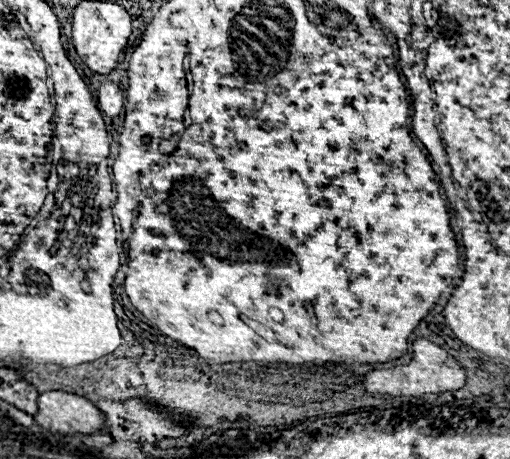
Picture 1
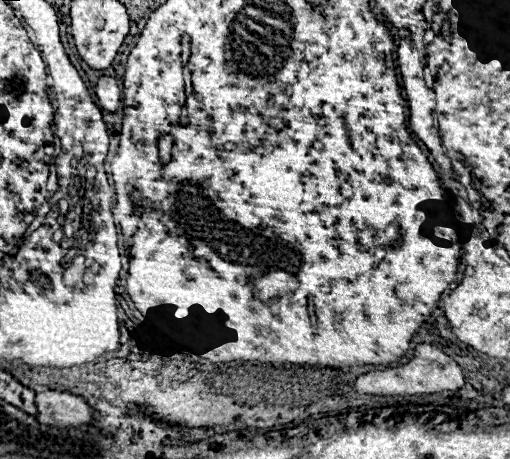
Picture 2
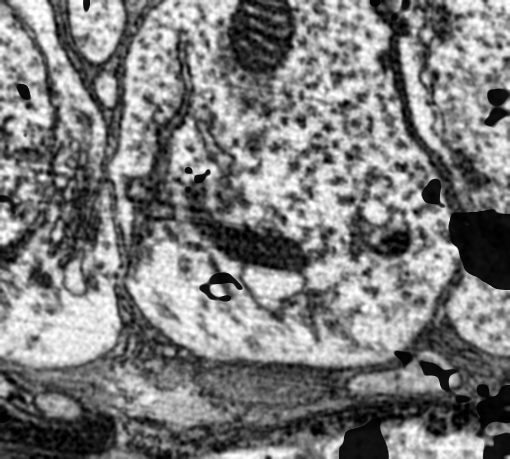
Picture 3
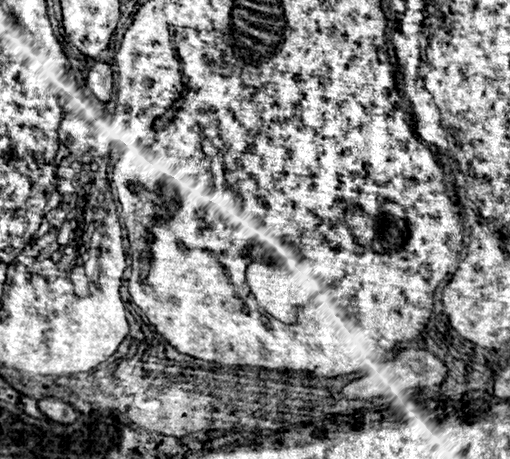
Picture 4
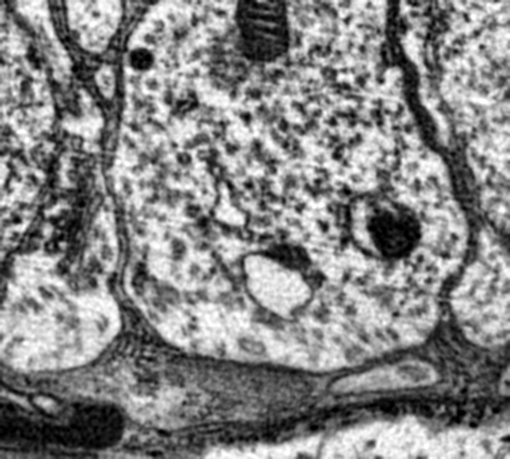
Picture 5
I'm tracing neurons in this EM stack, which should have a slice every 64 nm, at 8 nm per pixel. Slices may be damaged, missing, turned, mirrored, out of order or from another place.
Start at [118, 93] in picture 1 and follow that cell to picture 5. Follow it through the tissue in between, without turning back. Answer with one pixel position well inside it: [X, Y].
[105, 77]

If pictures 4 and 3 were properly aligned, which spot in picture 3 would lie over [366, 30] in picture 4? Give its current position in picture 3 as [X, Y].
[371, 35]

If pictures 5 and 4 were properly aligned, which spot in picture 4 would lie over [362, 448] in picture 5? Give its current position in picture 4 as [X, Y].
[367, 453]

